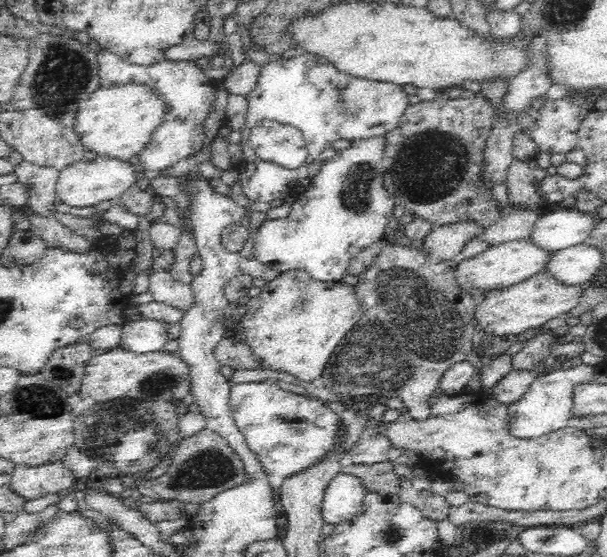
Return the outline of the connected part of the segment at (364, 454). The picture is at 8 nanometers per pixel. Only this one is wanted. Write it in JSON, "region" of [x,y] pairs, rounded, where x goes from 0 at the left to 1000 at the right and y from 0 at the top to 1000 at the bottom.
{"region":[[[611,756],[601,759],[591,790],[570,815],[578,831],[611,835],[638,826],[636,817],[644,804],[641,790],[619,774],[619,763]]]}

